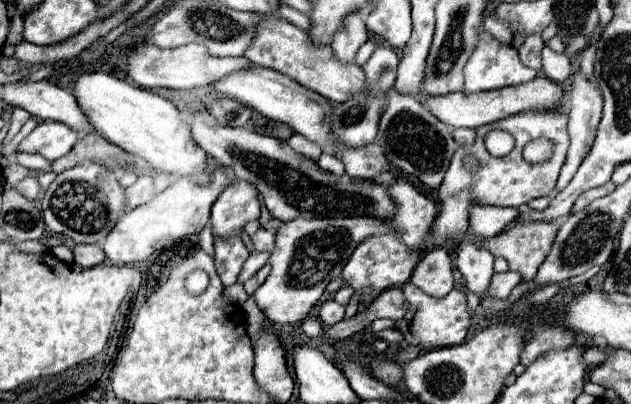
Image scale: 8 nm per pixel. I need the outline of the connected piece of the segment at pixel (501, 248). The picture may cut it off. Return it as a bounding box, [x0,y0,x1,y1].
[476,221,558,281]

